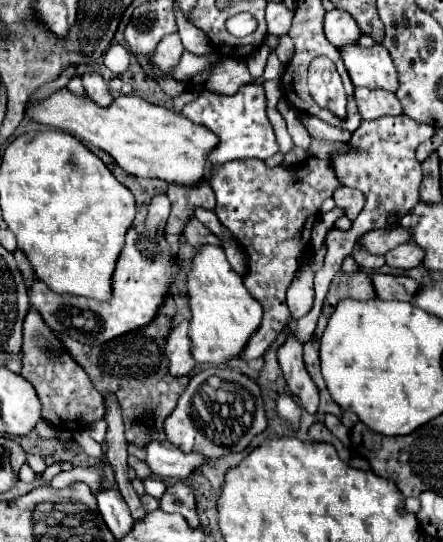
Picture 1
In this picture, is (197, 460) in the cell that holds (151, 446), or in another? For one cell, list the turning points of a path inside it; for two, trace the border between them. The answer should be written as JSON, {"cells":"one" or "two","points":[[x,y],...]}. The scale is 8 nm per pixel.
{"cells":"one","points":[[196,460]]}

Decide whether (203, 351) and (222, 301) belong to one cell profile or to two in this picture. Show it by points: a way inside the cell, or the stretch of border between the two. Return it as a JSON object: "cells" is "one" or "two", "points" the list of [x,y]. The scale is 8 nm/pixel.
{"cells":"one","points":[[210,333]]}

